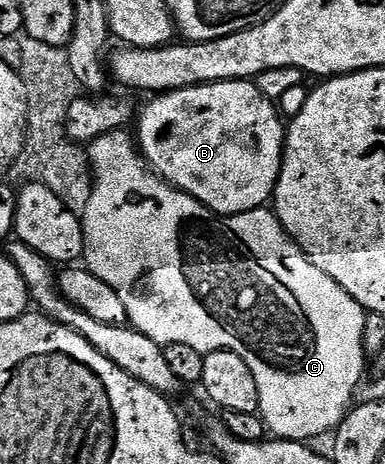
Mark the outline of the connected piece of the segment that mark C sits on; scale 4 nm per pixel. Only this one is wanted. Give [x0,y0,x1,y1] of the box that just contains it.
[81,131,369,443]

